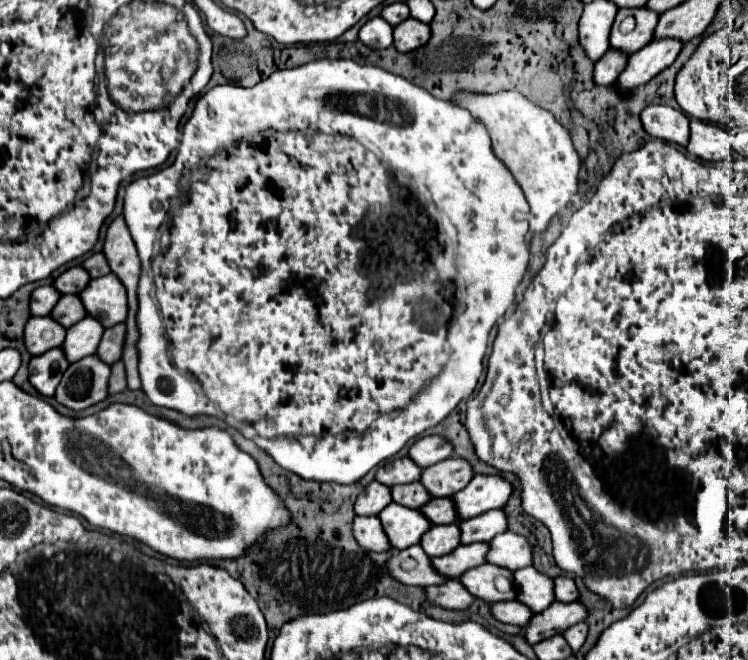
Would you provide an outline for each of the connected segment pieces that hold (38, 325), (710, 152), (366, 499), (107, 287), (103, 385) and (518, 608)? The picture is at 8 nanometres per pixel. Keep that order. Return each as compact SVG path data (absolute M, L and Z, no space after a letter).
M31 316L31 320L25 326L25 344L27 350L33 356L37 356L51 348L61 346L65 334L67 328L53 320L51 316Z
M691 118L691 140L687 150L701 160L725 160L731 154L729 134L717 124Z
M373 480L373 482L365 488L365 492L357 498L357 502L355 502L355 512L357 512L359 516L375 516L375 514L379 514L385 506L389 506L391 502L393 502L393 498L391 498L391 488Z
M113 272L91 280L79 296L87 314L97 316L105 328L115 326L127 318L127 290Z
M97 354L85 356L83 360L73 362L65 374L61 384L57 386L55 398L73 410L89 408L107 398L107 382L111 376L111 366L105 364Z
M519 600L495 602L495 604L491 604L491 614L505 624L515 624L521 628L525 628L525 624L529 624L529 620L533 616L533 612Z

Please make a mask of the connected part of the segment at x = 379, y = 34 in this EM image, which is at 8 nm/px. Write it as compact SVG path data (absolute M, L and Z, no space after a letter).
M375 16L361 26L359 40L373 50L389 48L393 44L393 26L381 16Z

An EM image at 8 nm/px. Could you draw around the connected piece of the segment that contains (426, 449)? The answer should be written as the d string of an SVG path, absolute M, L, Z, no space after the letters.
M443 436L419 438L409 450L409 458L413 458L421 468L447 460L451 454L453 454L453 444Z

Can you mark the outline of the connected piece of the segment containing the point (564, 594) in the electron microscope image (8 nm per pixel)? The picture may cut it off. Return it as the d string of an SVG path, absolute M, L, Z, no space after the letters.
M559 576L555 578L555 598L561 602L573 602L579 598L579 590L575 586L573 578L567 576Z

